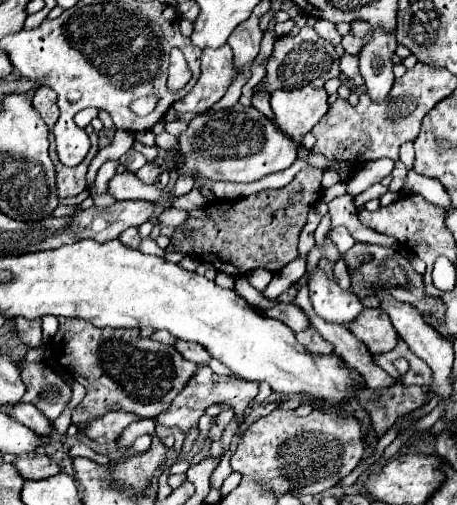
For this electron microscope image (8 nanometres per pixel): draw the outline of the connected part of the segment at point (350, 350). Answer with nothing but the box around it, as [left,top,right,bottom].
[294,285,392,389]

